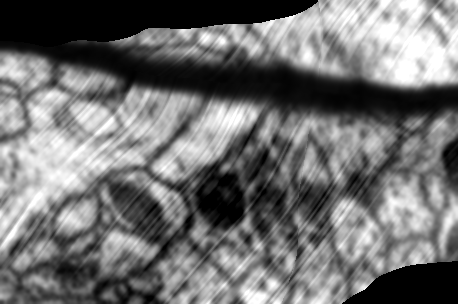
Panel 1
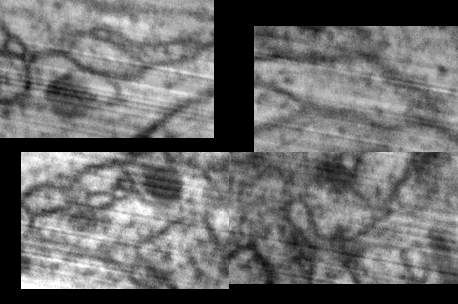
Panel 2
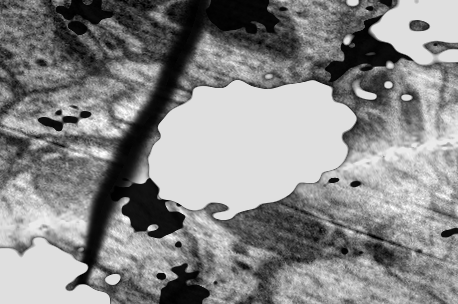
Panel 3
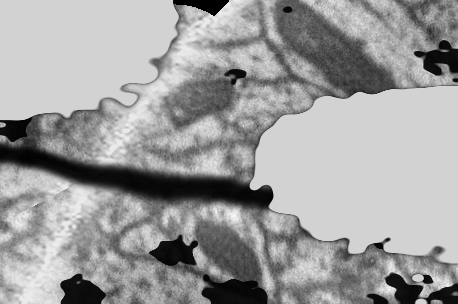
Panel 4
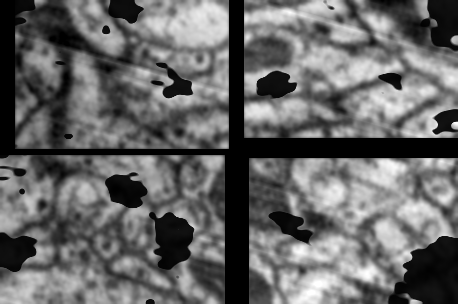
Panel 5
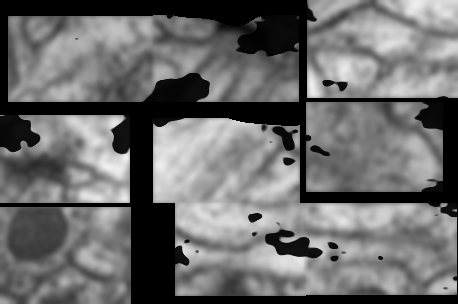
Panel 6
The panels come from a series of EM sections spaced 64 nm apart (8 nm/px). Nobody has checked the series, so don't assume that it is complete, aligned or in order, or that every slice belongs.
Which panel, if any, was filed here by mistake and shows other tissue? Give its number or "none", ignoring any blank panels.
3

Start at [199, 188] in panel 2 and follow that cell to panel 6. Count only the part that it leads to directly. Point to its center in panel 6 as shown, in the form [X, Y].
[126, 215]

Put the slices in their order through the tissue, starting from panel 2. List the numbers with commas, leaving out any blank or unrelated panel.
2, 1, 6, 5, 4

